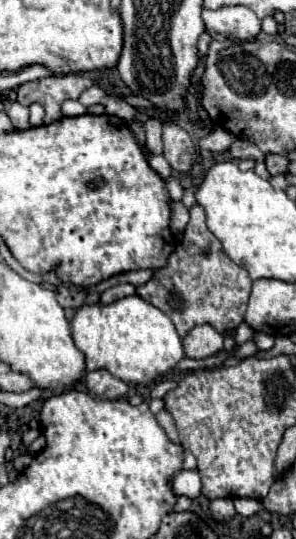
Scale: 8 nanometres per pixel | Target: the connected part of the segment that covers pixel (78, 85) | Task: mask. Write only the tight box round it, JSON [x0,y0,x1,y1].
[17,75,93,125]

